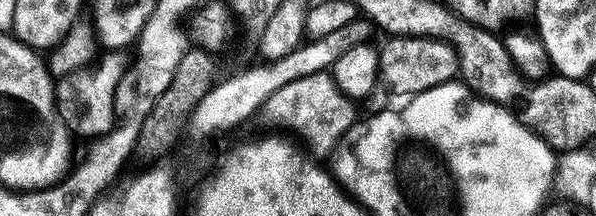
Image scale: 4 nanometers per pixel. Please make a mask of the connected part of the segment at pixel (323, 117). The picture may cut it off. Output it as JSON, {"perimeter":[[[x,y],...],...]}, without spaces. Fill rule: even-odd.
{"perimeter":[[[325,70],[280,87],[262,104],[260,112],[266,115],[268,123],[295,132],[311,157],[322,158],[318,156],[329,157],[343,136],[355,127],[354,108],[355,101],[343,94],[340,86],[336,86],[333,75]]]}

